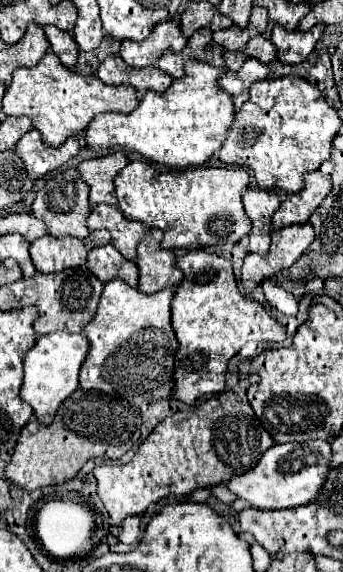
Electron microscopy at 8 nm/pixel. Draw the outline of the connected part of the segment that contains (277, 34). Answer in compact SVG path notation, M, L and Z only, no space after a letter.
M275 25L271 31L271 43L277 47L277 59L283 65L303 63L315 49L315 43L319 41L323 29L323 25L315 25L309 31L285 31L281 25Z

